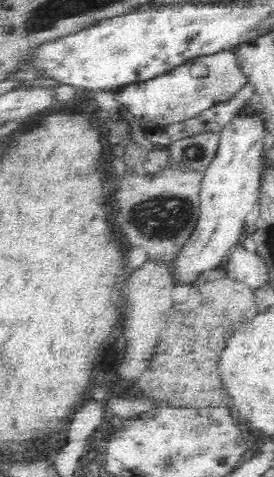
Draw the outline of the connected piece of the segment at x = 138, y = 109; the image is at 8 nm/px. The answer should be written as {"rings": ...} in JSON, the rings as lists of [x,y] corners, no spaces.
{"rings":[[[235,49],[198,56],[154,79],[122,86],[115,90],[114,96],[121,111],[123,109],[127,109],[127,113],[130,111],[141,127],[147,131],[151,128],[163,128],[169,123],[188,120],[205,109],[211,109],[213,105],[229,101],[235,93],[239,93],[245,87],[246,83],[248,78],[243,72],[238,51]]]}

